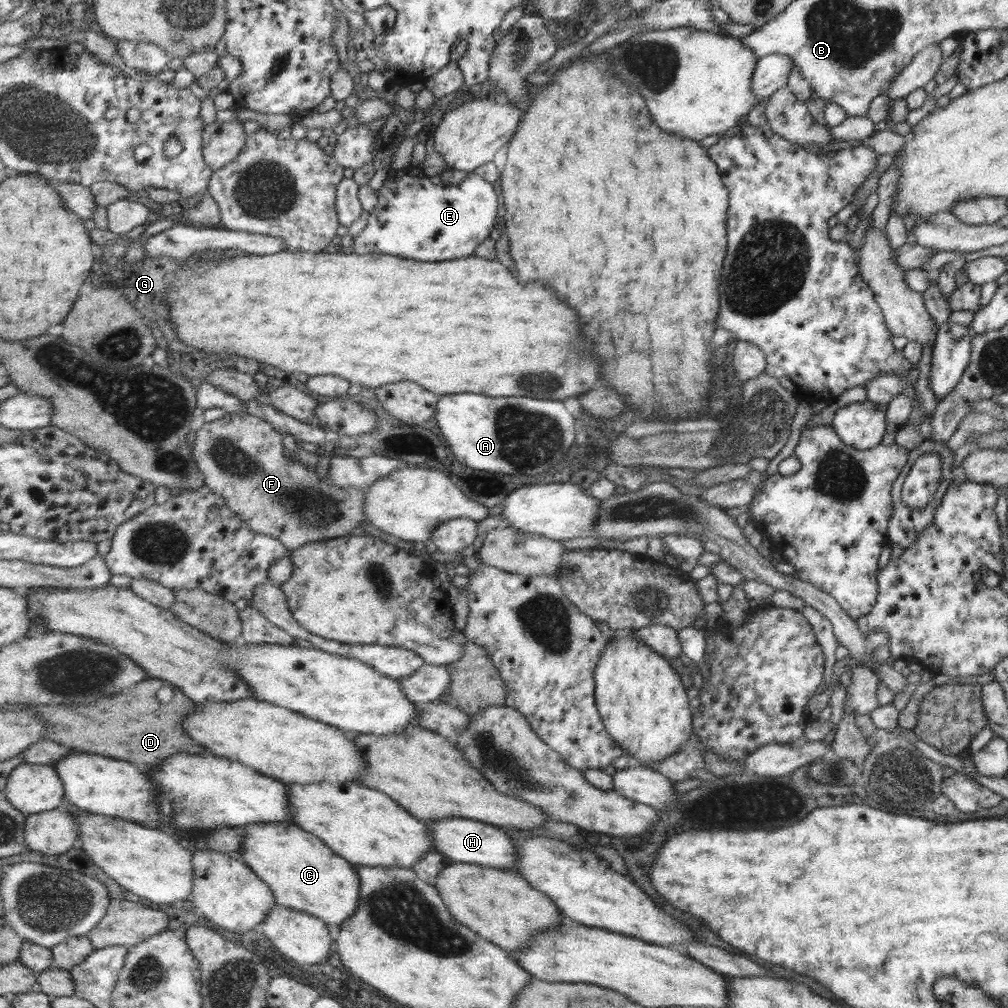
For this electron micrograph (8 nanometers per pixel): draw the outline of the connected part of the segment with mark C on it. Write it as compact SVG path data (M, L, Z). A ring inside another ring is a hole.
M256 822L239 829L244 831L242 860L272 888L279 904L321 917L334 930L355 916L361 900L359 869L329 848L321 837L294 822Z

